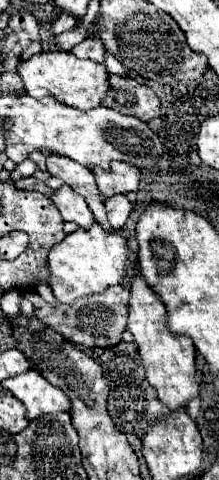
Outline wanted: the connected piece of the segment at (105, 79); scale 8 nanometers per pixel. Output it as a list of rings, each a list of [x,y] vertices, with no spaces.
[[[43,52],[19,66],[19,74],[23,78],[25,90],[33,98],[53,96],[59,102],[67,102],[67,106],[89,110],[101,104],[109,90],[109,72],[105,64],[93,60],[81,60],[73,52]]]

